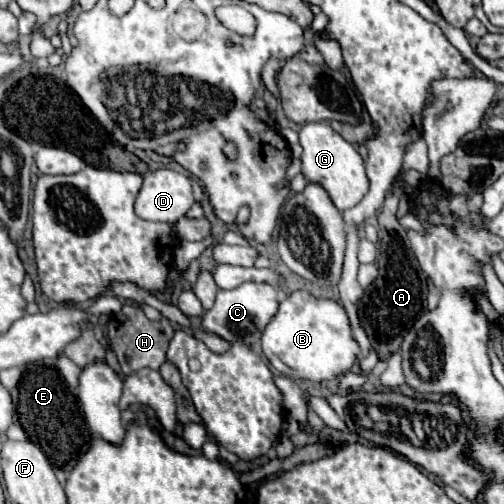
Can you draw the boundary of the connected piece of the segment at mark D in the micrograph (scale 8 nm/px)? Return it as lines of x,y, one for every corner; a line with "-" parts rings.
160,168
144,176
136,198
136,214
150,222
176,222
194,204
192,184
186,174

